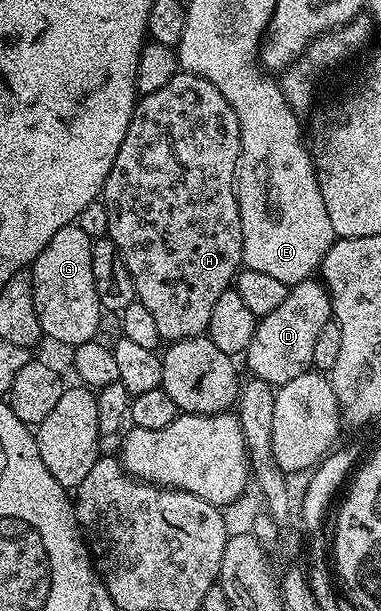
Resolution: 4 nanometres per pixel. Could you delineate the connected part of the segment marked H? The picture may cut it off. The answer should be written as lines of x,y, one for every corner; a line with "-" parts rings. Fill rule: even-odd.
179,71
171,81
156,93
142,96
133,109
131,125
127,125
127,137
123,137
123,145
119,145
119,153
115,153
115,165
111,165
111,173
107,173
103,203
105,199
105,219
109,222
108,238
115,241
121,251
123,261
127,261
127,269
131,273
131,281
135,281
137,302
147,305
151,318
159,329
159,337
163,341
190,339
196,335
205,335
209,329
211,312
215,309
215,301
224,291
230,290
236,280
238,271
242,270
241,254
243,253
243,225
239,217
237,204
237,168
241,162
241,126
239,117
235,117
235,109
227,101
213,82
201,78
197,74

